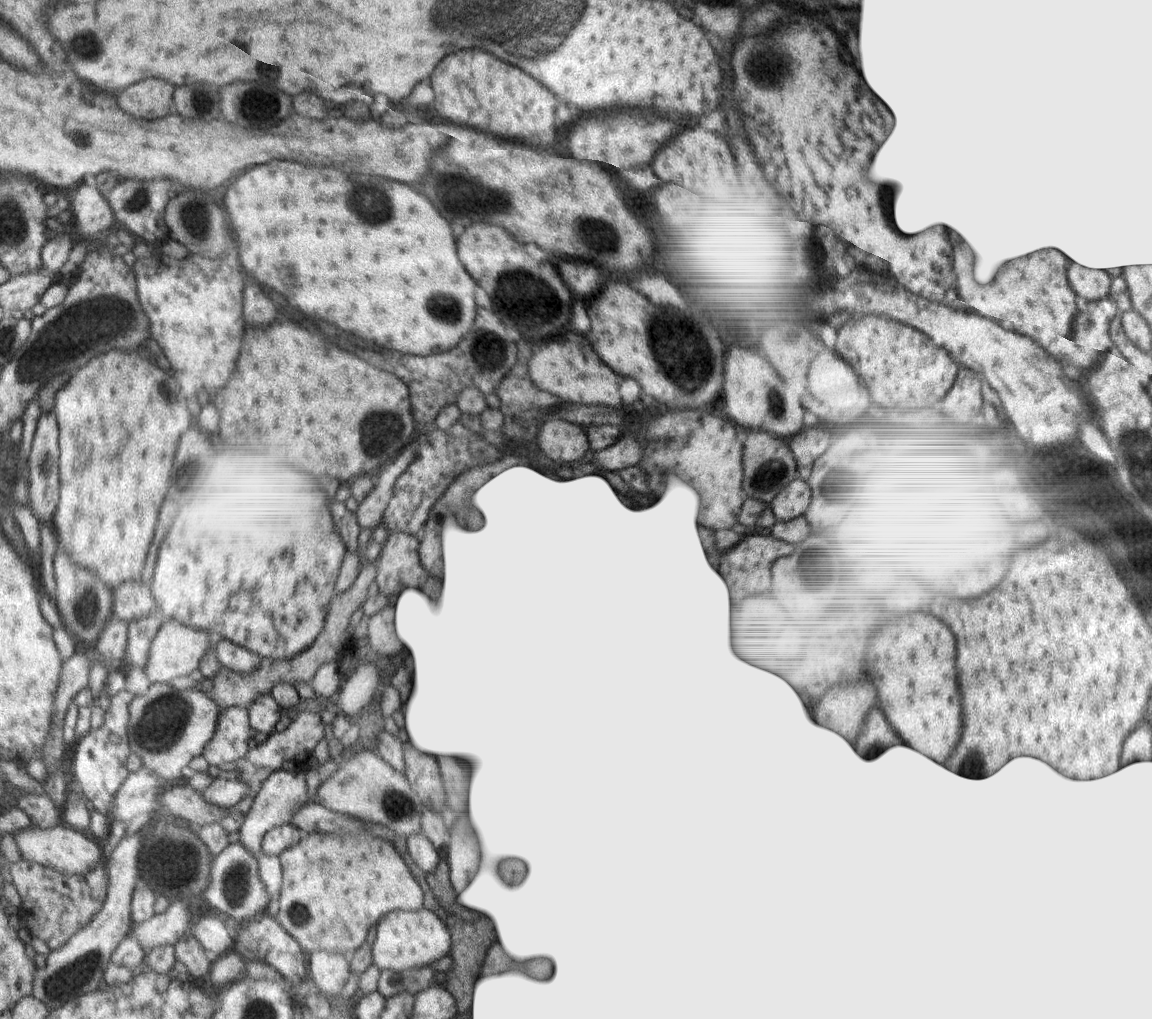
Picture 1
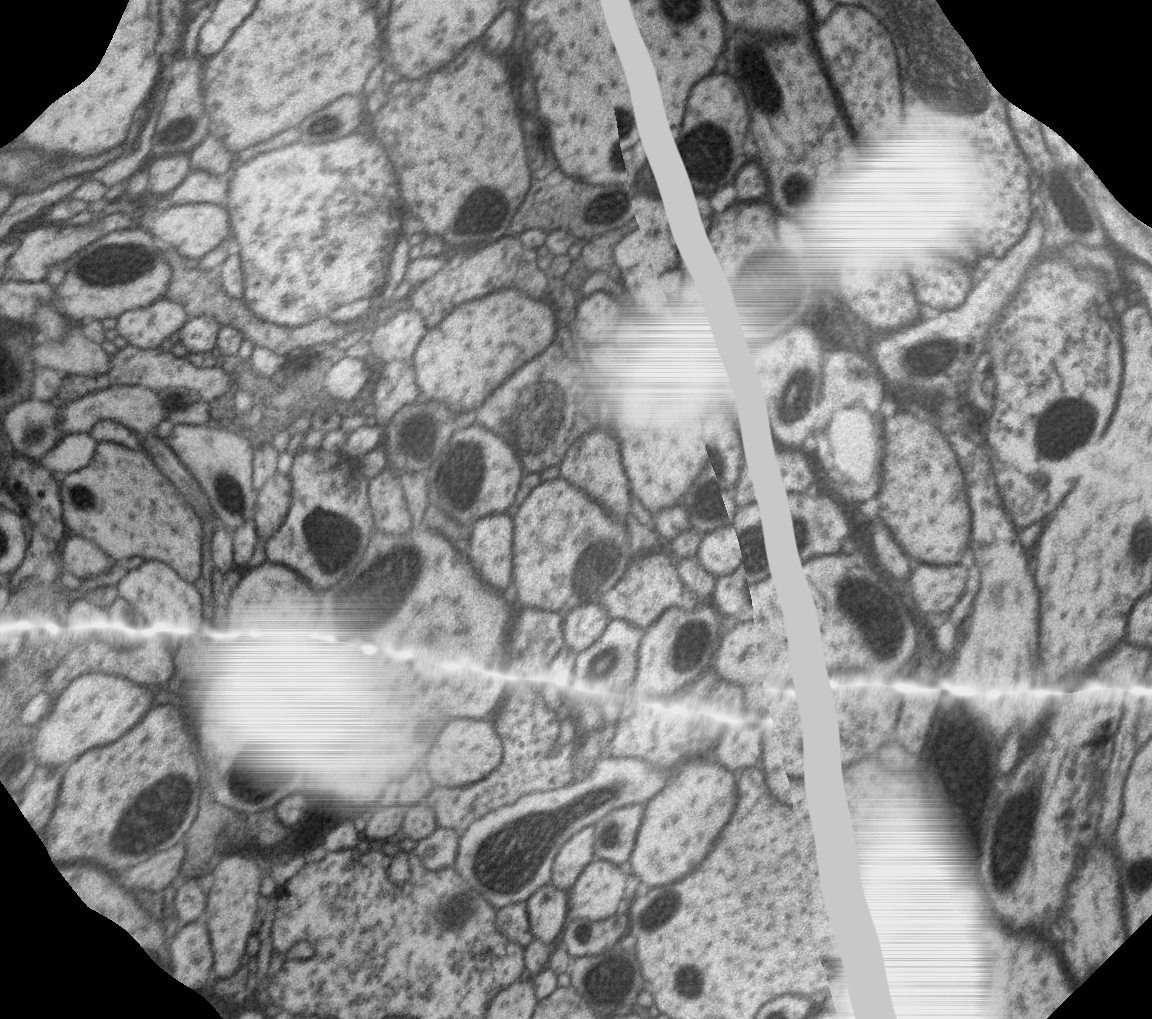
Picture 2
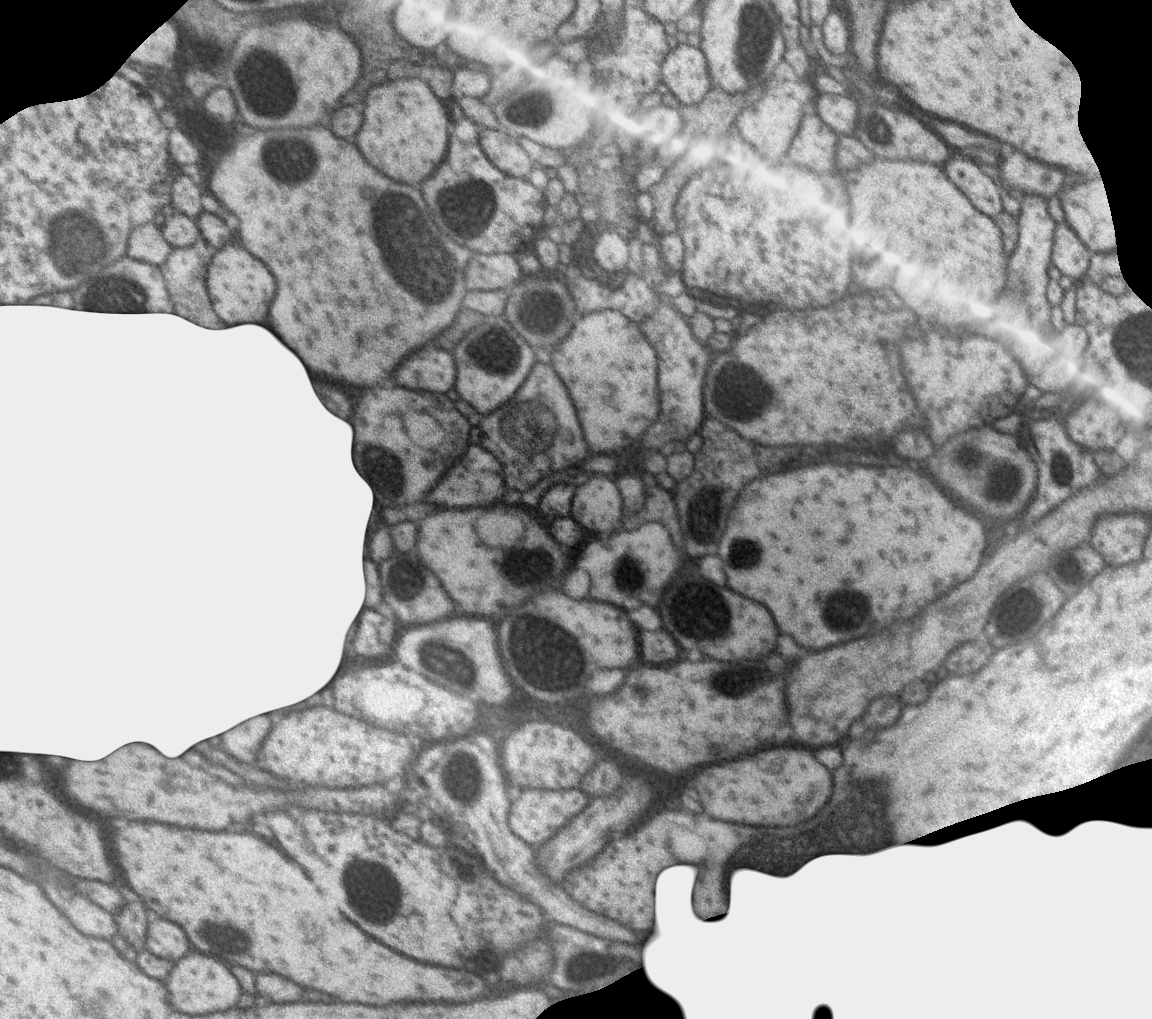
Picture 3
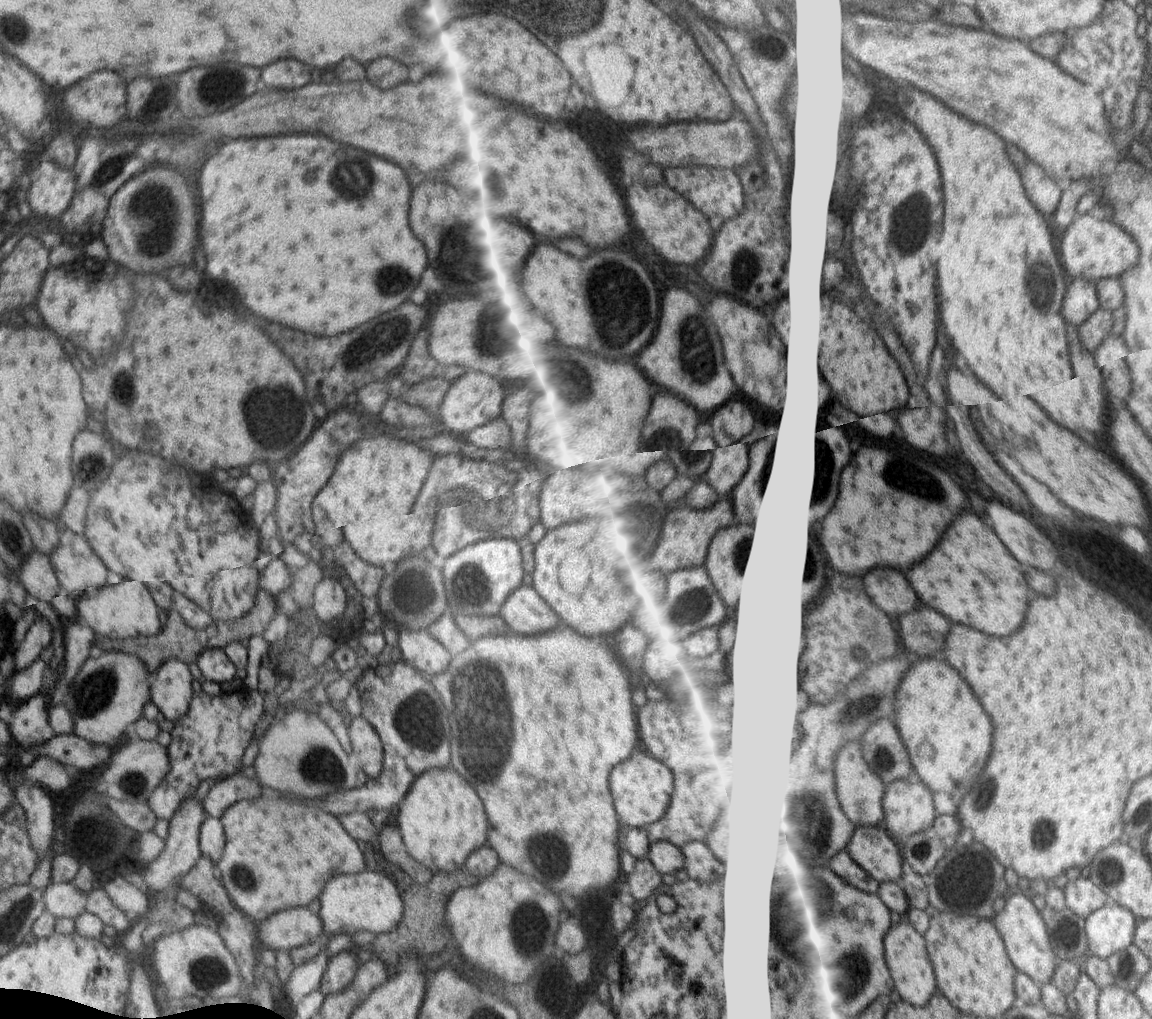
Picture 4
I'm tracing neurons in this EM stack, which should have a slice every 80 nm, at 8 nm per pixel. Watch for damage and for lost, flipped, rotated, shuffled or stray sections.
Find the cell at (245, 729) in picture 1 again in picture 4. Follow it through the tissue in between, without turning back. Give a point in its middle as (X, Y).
(173, 691)

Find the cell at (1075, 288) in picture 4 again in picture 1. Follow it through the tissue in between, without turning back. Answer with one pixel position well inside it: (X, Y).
(1091, 283)

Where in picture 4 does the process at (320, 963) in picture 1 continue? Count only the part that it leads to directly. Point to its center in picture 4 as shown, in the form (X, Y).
(289, 928)

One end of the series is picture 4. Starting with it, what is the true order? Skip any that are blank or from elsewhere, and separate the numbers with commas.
4, 3, 2, 1

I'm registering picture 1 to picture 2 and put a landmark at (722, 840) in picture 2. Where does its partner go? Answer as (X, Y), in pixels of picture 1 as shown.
(969, 665)

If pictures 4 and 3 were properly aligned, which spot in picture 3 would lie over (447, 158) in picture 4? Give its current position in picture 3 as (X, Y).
(775, 686)

